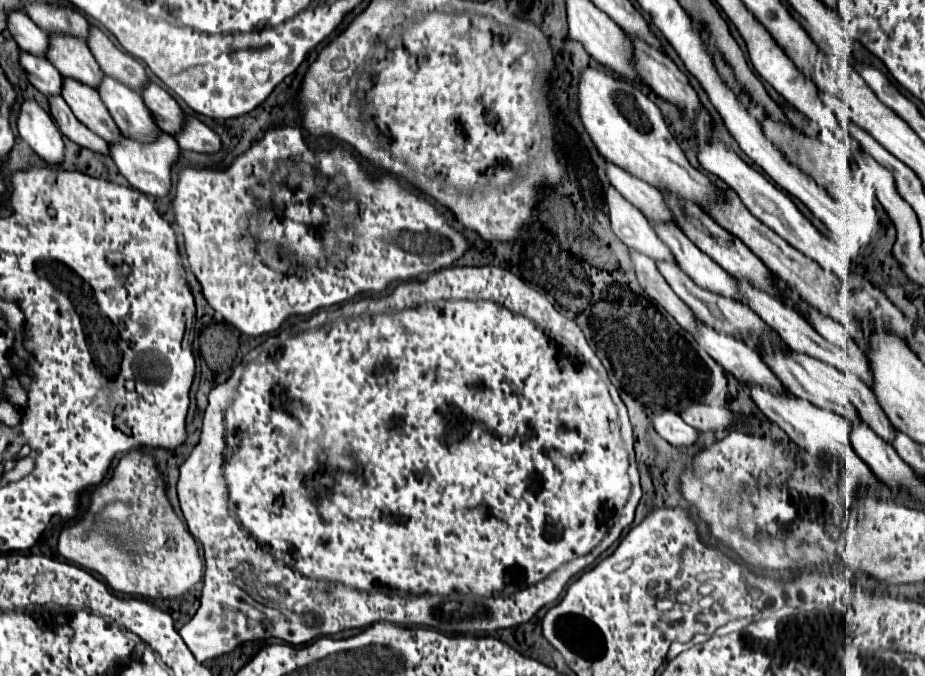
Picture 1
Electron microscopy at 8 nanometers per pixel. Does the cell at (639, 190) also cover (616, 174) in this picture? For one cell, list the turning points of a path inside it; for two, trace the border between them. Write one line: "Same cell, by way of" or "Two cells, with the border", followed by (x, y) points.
Same cell, by way of (628, 186)

